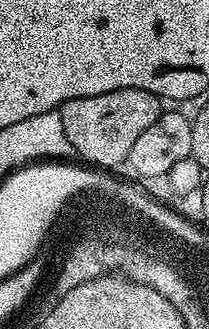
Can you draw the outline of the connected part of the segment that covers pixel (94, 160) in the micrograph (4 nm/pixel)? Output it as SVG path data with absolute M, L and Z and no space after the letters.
M120 86L114 92L102 92L98 96L82 96L60 106L62 132L70 140L73 151L85 158L85 163L96 168L112 168L127 163L130 148L154 124L162 113L162 99L142 88Z

